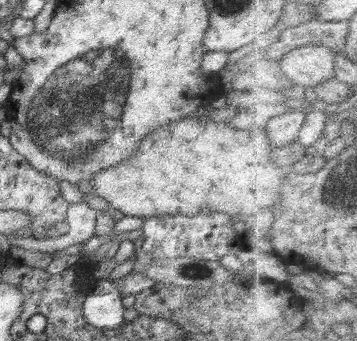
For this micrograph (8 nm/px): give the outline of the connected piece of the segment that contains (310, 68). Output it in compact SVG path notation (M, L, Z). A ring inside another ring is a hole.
M301 47L291 51L283 61L285 69L289 69L288 77L301 81L301 85L317 86L336 78L337 52L331 47Z

